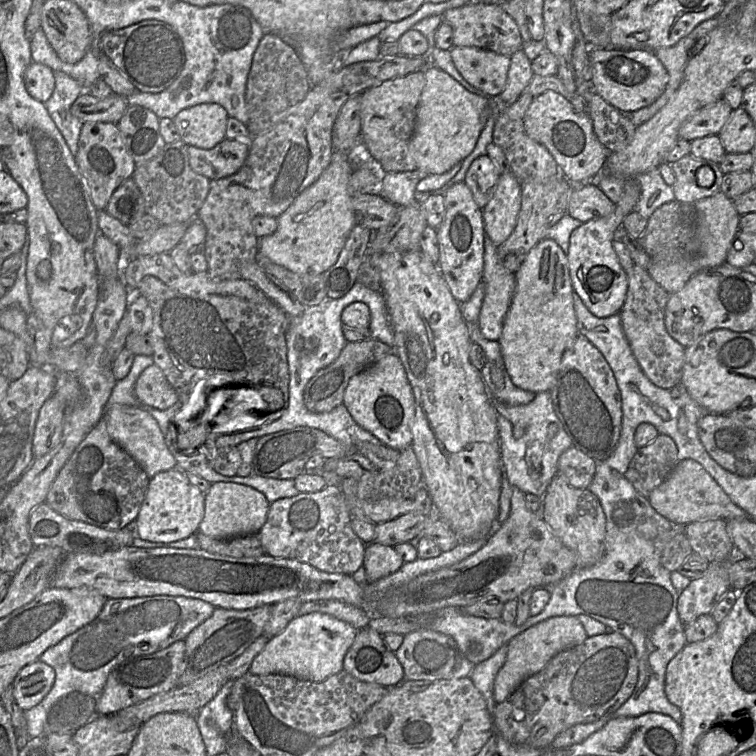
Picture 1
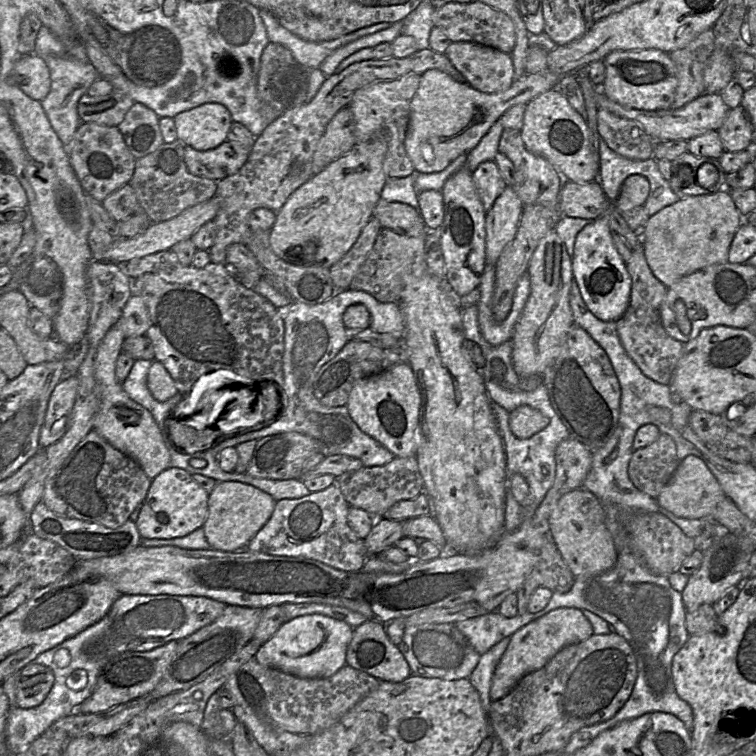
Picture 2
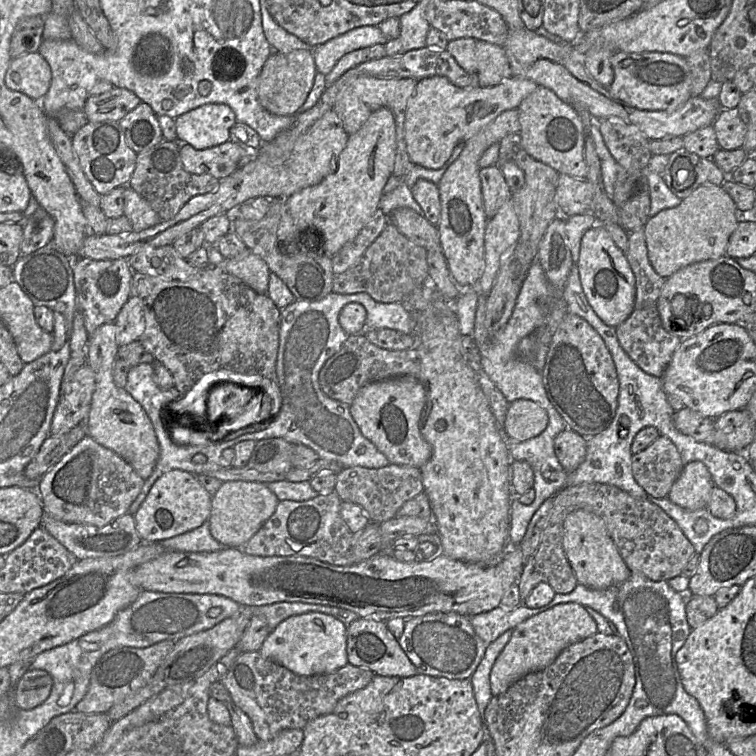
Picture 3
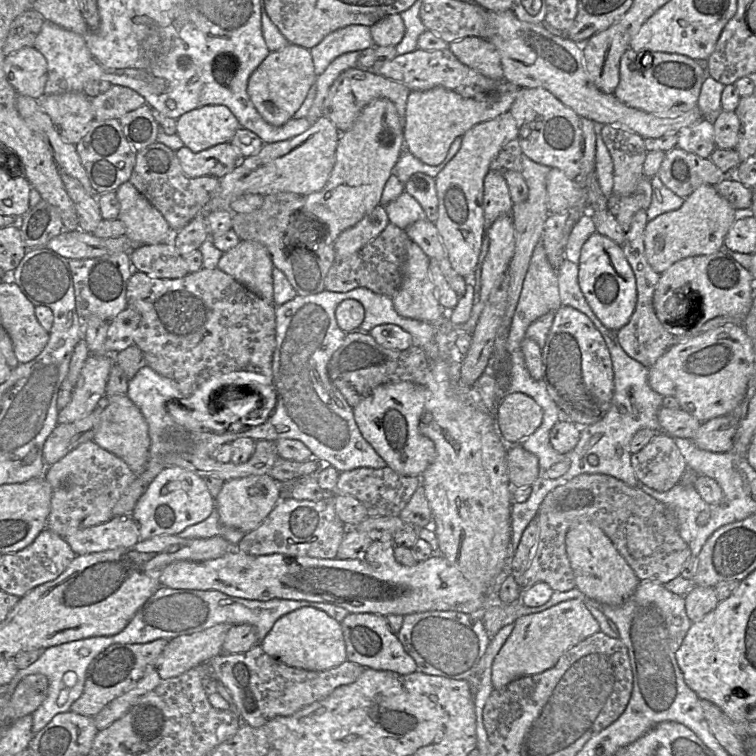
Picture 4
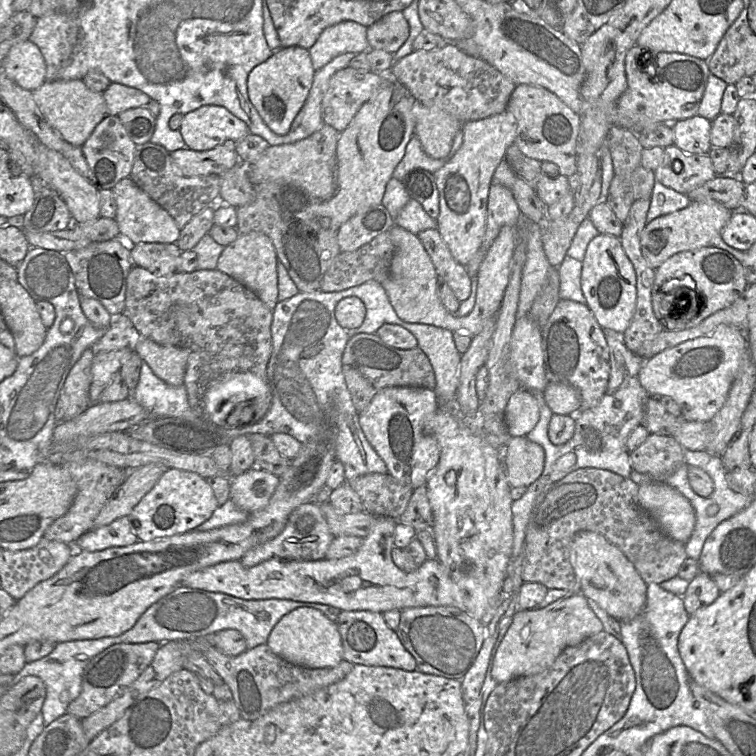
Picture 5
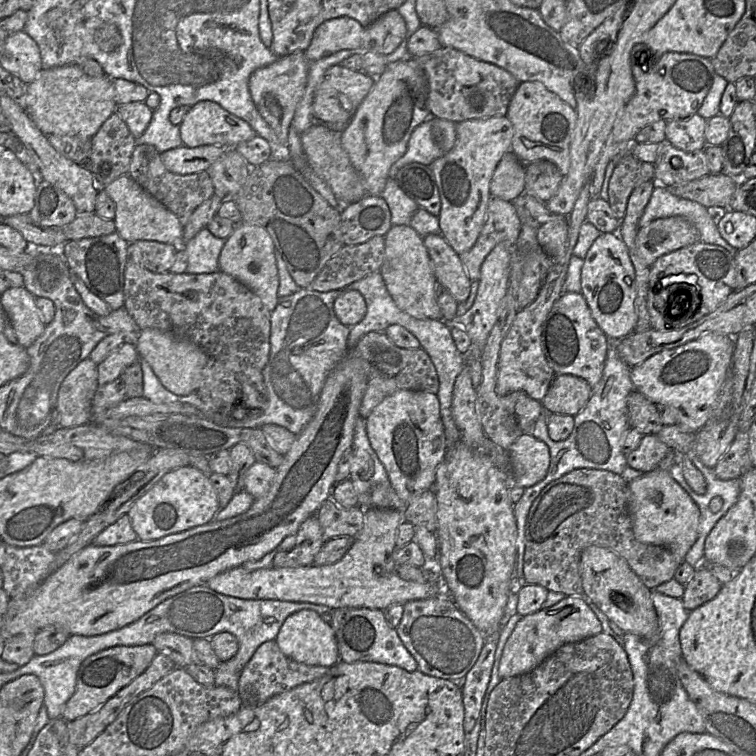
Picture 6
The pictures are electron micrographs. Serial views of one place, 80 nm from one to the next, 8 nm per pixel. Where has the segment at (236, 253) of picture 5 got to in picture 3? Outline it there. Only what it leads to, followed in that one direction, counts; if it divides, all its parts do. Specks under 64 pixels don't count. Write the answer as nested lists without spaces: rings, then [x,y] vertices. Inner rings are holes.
[[[247,250],[240,256],[224,260],[222,268],[258,294],[267,295],[271,272],[267,263],[258,255]]]

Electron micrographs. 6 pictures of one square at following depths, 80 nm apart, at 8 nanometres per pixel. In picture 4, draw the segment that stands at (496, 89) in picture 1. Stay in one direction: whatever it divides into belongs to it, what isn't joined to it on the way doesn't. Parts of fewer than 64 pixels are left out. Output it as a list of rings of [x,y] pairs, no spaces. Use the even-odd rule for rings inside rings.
[[[468,36],[449,43],[448,48],[461,63],[484,76],[495,80],[505,80],[499,52],[488,40]]]

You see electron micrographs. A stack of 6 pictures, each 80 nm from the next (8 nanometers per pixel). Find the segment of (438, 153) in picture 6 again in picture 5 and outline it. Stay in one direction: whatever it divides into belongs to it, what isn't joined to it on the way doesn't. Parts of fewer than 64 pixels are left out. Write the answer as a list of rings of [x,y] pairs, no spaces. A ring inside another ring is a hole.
[[[461,129],[454,137],[449,153],[443,158],[435,159],[424,152],[419,139],[413,134],[407,143],[405,154],[395,167],[392,176],[402,181],[404,177],[414,169],[423,169],[435,173],[454,156],[462,142],[463,133]]]

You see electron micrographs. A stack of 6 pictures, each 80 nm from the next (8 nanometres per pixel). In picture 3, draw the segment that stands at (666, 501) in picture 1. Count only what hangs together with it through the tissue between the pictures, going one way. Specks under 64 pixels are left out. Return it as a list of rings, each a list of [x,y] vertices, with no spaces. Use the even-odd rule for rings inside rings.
[[[700,461],[689,462],[673,484],[668,499],[689,511],[708,507],[715,484],[707,467]]]

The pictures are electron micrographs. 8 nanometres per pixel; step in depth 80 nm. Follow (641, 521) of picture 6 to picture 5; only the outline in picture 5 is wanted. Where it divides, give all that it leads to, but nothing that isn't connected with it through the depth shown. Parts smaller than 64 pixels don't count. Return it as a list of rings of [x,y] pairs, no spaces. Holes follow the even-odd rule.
[[[655,480],[639,484],[638,501],[671,539],[686,543],[696,524],[691,503],[679,491],[665,482]]]

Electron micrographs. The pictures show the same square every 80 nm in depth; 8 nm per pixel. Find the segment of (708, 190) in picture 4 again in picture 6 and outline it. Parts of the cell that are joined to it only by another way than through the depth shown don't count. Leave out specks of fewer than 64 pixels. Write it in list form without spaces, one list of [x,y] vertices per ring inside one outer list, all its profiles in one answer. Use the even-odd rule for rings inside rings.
[[[681,216],[660,218],[639,228],[636,253],[650,267],[661,256],[700,241],[697,228]]]

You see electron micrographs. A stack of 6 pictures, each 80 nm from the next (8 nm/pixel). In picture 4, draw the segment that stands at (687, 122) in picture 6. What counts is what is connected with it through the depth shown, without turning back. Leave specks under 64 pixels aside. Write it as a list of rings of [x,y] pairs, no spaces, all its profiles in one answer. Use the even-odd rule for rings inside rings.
[[[702,118],[695,124],[684,127],[677,132],[676,147],[694,153],[701,158],[710,158],[716,148],[712,118]]]

